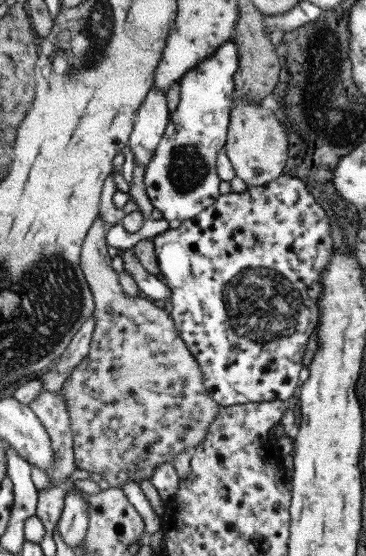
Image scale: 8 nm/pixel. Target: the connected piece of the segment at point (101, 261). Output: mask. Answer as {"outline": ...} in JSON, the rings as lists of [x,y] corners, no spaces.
{"outline":[[[96,215],[81,244],[79,265],[93,297],[94,332],[88,353],[71,369],[61,392],[67,399],[75,467],[98,473],[110,488],[118,488],[127,481],[138,484],[141,479],[149,479],[156,466],[171,463],[178,453],[196,447],[204,439],[219,405],[204,389],[201,369],[174,329],[170,315],[148,300],[122,291],[108,255],[105,239],[108,228]]]}

